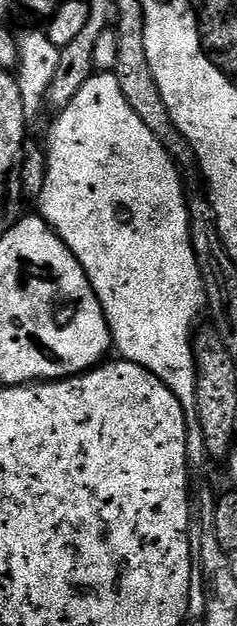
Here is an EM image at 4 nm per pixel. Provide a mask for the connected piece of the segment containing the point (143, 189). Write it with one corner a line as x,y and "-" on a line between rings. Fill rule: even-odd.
95,72
92,74
89,82
85,82
85,86
81,86
81,90
77,90
77,98
73,98
73,102
69,102
69,106
62,108
56,116
59,117
52,122
51,129
47,132
47,144
45,143
47,173
44,174
43,186
37,193
38,215
46,220
49,227
69,246
69,250
73,250
77,262
81,262
81,266
103,307
107,325
111,331
111,343
114,351
122,359
152,372
175,395
177,402
181,402
181,410
185,414
185,422
187,423
187,467
192,473
202,473
205,469
203,467
209,464
209,457
205,446
205,434
201,434
201,422
197,418
197,374
195,373
193,337
197,331
195,319
198,318
199,311
204,311
205,308
205,293
197,254
191,241
191,215
187,209
189,192
183,189
183,176
179,173
182,172
180,165
176,164
175,159
168,154
165,146
161,146
161,142
157,142
157,138
153,138
153,130
149,130
149,126
145,126
145,122
141,122
141,118
137,118
137,114
133,114
133,106
129,106
129,102
125,102
125,94
121,94
121,86
117,82
114,72

